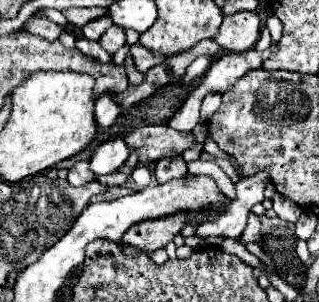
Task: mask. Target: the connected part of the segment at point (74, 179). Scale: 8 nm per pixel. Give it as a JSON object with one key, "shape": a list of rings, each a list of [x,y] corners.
{"shape":[[[77,162],[77,164],[69,170],[67,182],[69,182],[71,186],[83,186],[83,184],[95,180],[95,176],[93,176],[93,172],[89,170],[87,164],[89,164],[89,162]]]}

